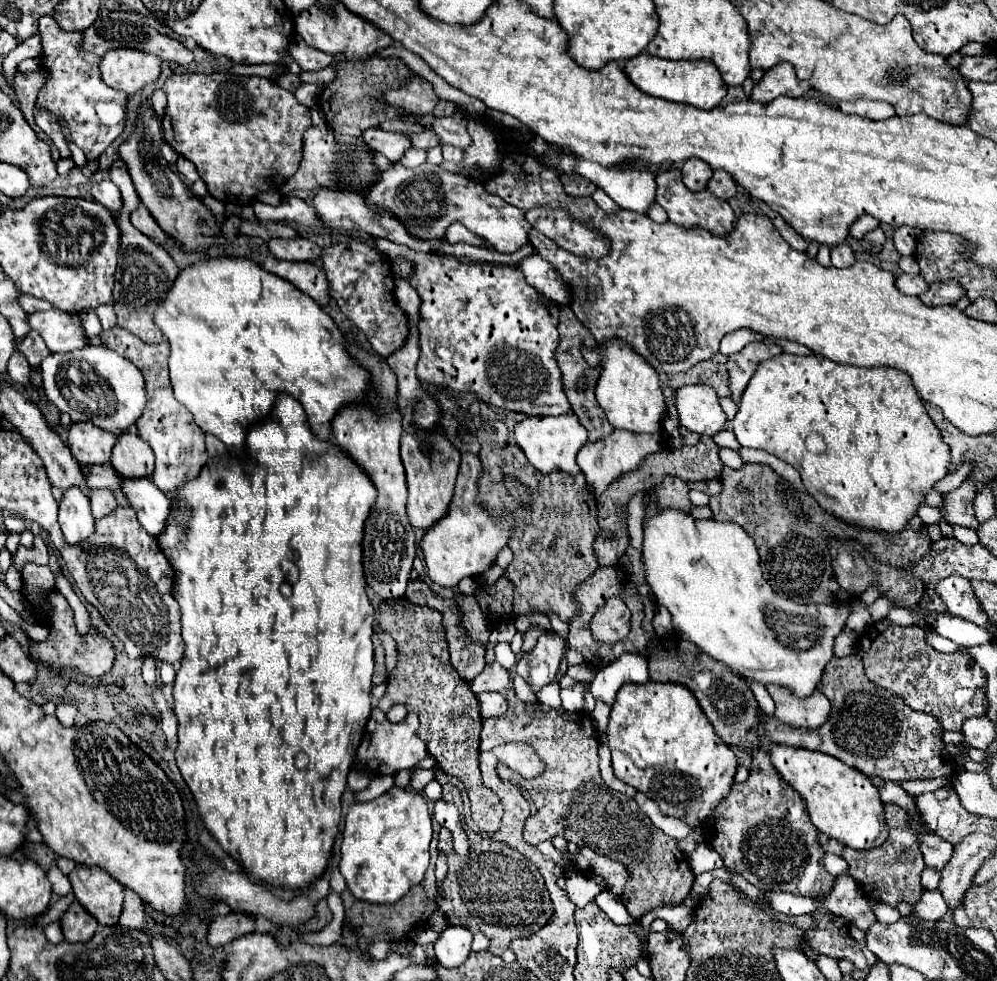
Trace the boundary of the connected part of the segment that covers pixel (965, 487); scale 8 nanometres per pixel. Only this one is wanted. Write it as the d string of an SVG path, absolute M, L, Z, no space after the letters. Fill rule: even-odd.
M963 481L963 485L943 497L943 505L939 507L941 511L941 521L949 525L961 525L967 529L977 529L979 523L973 513L973 499L975 499L975 489L973 481Z

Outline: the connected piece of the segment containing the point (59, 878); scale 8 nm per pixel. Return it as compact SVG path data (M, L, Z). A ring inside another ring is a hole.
M55 865L49 869L47 877L49 877L51 885L53 885L53 893L57 893L59 897L63 897L63 895L67 895L67 893L71 891L71 883L69 883L69 879L67 879Z

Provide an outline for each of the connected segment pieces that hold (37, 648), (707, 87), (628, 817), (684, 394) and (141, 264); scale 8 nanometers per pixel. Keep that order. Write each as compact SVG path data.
M51 591L47 595L47 601L50 610L43 610L43 608L33 605L33 601L31 601L31 603L25 603L25 607L27 607L29 613L33 615L33 619L35 619L39 625L47 625L47 627L49 627L49 637L47 637L47 641L31 641L29 655L31 655L35 661L43 663L47 669L55 669L57 675L63 675L67 669L71 669L71 671L79 671L79 673L83 673L83 675L87 675L87 677L91 677L91 679L103 677L103 675L113 667L113 661L115 661L113 643L111 643L105 635L99 635L99 631L97 631L95 627L91 627L87 635L81 635L81 633L77 631L77 627L75 627L73 609L69 607L67 599L65 599L59 591Z
M639 53L637 57L625 63L623 71L627 73L629 81L643 93L667 101L687 103L699 109L713 109L727 95L727 85L723 83L719 71L709 61L669 61L669 59L657 59L649 53Z
M513 689L507 693L509 709L499 719L483 719L481 729L481 751L489 751L503 743L527 743L535 749L539 759L545 763L545 771L539 777L525 779L519 777L517 783L529 791L533 805L537 807L537 813L527 819L525 823L525 839L531 845L537 845L539 841L545 841L553 835L561 835L567 841L577 843L579 847L589 847L595 853L601 853L613 861L623 861L625 869L629 869L629 881L625 885L625 891L621 893L621 903L627 907L629 915L643 917L645 913L661 907L661 905L679 905L689 895L693 887L693 871L689 869L687 855L677 847L677 841L673 837L665 837L661 829L657 829L649 817L637 807L635 799L623 793L617 793L605 785L605 781L599 775L599 757L597 757L597 731L593 727L591 715L585 711L569 713L565 709L551 709L543 703L523 703L515 697Z
M687 385L677 389L677 409L681 425L699 435L715 437L725 431L727 415L719 405L719 397L707 385Z
M121 159L113 161L113 165L109 169L109 179L119 187L121 195L123 195L123 207L117 217L117 225L121 231L121 247L117 253L119 261L117 261L115 287L113 287L113 299L115 299L113 307L117 313L117 325L131 331L133 335L141 337L141 341L145 341L145 343L161 343L163 333L153 325L153 313L155 313L157 305L163 301L163 297L167 295L167 291L171 289L173 281L177 279L179 267L175 265L173 257L165 251L165 247L161 247L153 239L145 237L131 225L129 213L141 203L141 199L137 197L133 181Z

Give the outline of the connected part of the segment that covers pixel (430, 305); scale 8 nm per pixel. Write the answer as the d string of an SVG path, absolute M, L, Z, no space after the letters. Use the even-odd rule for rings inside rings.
M375 237L375 247L391 259L403 257L413 263L413 273L407 281L421 297L421 359L417 363L417 375L423 383L453 393L475 393L489 405L525 415L561 415L569 411L569 401L561 387L561 373L553 357L559 345L559 307L529 287L517 269L509 265L463 263L455 257L441 257L435 253L417 253L407 245L383 237Z

